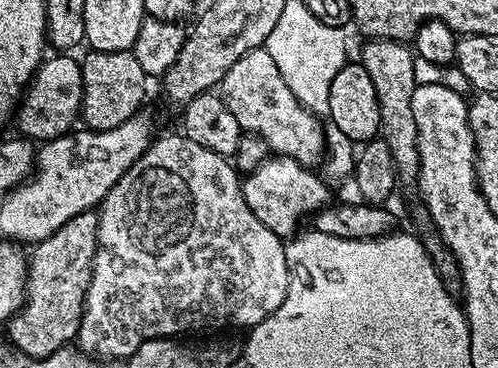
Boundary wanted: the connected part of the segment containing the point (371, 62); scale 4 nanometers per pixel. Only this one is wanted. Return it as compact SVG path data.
M371 38L365 44L367 46L362 50L360 61L368 76L372 76L372 85L376 87L376 100L380 104L380 136L392 151L399 183L413 183L420 168L416 120L412 117L412 92L420 84L420 77L414 71L416 55L405 42Z

